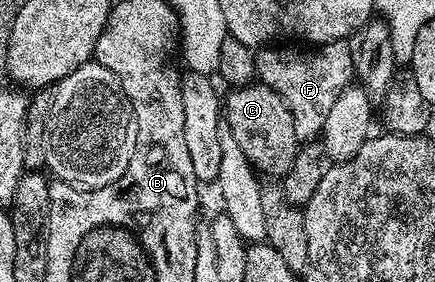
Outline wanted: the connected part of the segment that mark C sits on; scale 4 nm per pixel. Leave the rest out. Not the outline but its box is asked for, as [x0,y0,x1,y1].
[224,81,300,180]

